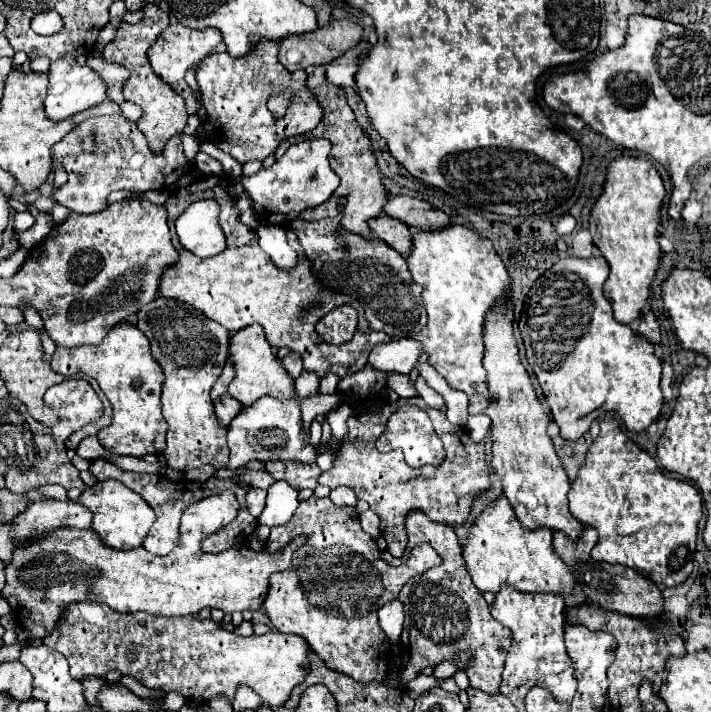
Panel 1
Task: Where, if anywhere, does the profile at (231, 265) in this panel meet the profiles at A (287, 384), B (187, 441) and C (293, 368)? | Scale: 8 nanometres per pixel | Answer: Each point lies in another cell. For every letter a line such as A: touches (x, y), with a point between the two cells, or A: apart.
A: touches (263, 331)
B: touches (197, 309)
C: touches (300, 356)

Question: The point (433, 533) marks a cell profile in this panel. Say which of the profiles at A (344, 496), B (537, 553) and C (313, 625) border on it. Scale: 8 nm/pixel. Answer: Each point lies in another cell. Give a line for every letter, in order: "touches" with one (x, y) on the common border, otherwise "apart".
A: apart
B: touches (469, 572)
C: touches (437, 555)

